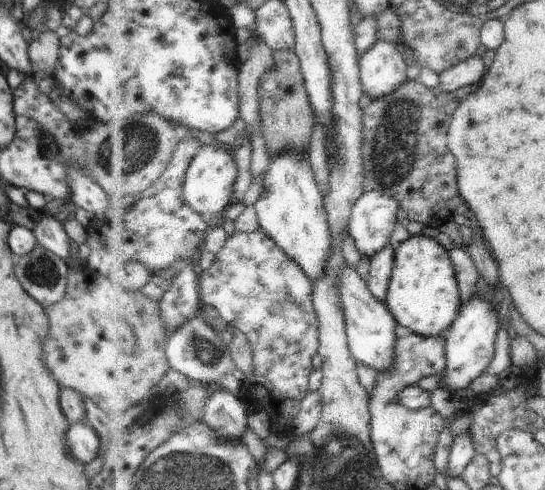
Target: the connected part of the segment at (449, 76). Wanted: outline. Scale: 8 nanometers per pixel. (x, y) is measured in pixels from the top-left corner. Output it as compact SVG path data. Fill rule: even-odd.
M475 56L446 71L441 75L444 89L447 92L456 92L464 87L477 85L487 73L483 59L484 57Z

